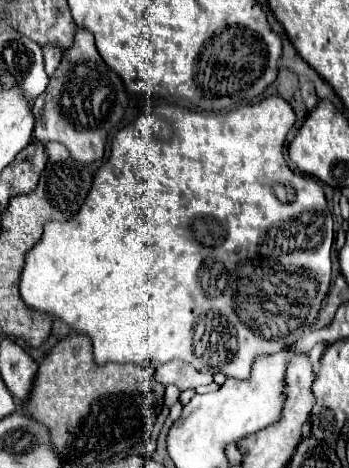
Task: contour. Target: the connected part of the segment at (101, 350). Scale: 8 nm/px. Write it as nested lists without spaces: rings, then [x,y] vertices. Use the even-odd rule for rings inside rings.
[[[279,96],[261,100],[259,104],[241,106],[229,112],[191,112],[179,106],[159,106],[143,114],[137,122],[123,128],[111,144],[109,160],[99,168],[93,186],[83,202],[79,214],[69,222],[49,222],[43,238],[27,252],[25,266],[19,278],[23,302],[35,310],[45,312],[69,326],[73,334],[91,338],[93,356],[97,364],[131,362],[139,366],[159,366],[169,360],[183,360],[199,372],[221,372],[227,378],[247,380],[255,358],[275,354],[289,348],[289,336],[297,330],[311,328],[321,310],[321,304],[331,284],[331,244],[333,244],[333,216],[329,212],[321,186],[311,176],[301,176],[289,170],[283,158],[283,142],[295,124],[293,108]]]

